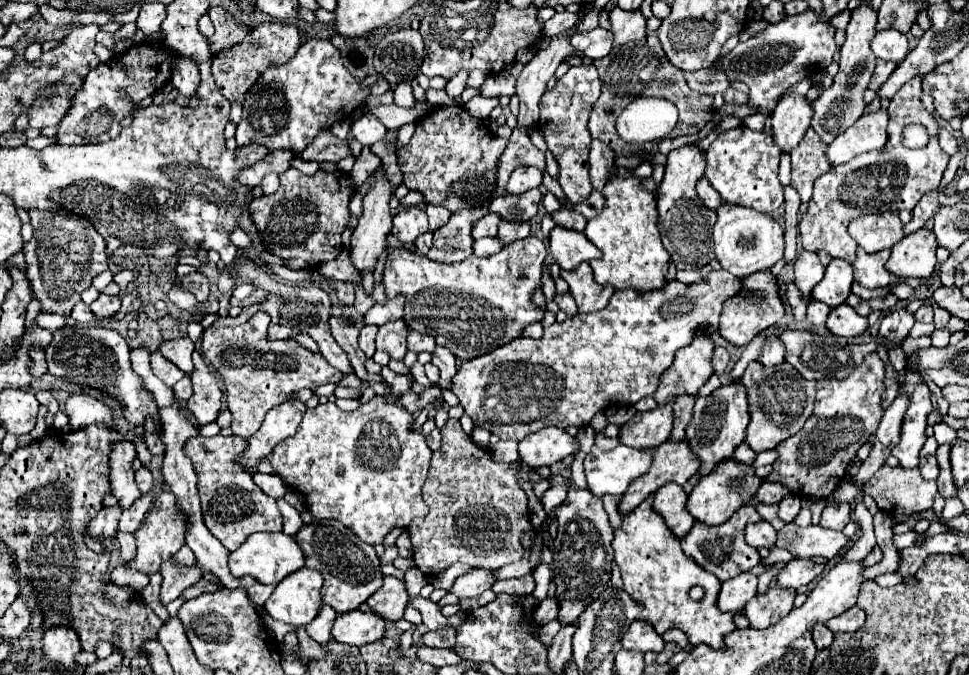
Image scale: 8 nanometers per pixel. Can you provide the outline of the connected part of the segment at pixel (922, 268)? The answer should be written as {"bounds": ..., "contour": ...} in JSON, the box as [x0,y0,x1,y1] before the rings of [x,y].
{"bounds":[888,229,936,279],"contour":[[[918,229],[892,247],[888,271],[896,277],[928,279],[936,271],[936,237],[930,229]]]}

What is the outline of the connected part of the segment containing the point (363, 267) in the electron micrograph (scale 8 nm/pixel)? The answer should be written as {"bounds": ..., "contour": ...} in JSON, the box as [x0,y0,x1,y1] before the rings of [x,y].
{"bounds":[348,169,394,285],"contour":[[[378,169],[378,179],[372,185],[372,189],[368,191],[368,195],[364,197],[364,215],[360,217],[352,239],[350,239],[350,257],[352,257],[352,265],[358,269],[360,279],[358,281],[348,281],[350,285],[356,285],[362,281],[362,273],[364,271],[374,271],[378,257],[386,251],[388,247],[388,235],[390,235],[390,227],[392,227],[392,215],[390,215],[390,207],[388,201],[392,197],[394,189],[388,185],[388,181],[382,175],[382,169]]]}

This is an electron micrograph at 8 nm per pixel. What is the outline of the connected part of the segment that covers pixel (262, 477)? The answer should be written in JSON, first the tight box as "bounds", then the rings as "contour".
{"bounds":[252,471,286,499],"contour":[[[256,471],[252,477],[254,477],[254,483],[256,483],[266,495],[270,495],[272,499],[284,497],[284,493],[286,493],[286,485],[284,485],[284,481],[282,481],[280,477],[276,477],[276,475],[268,475],[268,473],[260,473],[260,471]]]}

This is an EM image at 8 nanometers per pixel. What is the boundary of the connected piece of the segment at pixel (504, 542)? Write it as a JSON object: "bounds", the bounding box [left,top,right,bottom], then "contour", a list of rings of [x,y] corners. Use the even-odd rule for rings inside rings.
{"bounds":[408,419,534,575],"contour":[[[448,419],[442,427],[442,447],[432,455],[422,493],[430,513],[422,519],[414,519],[408,527],[412,535],[412,559],[422,573],[438,575],[456,561],[478,569],[500,569],[524,557],[526,549],[522,545],[522,535],[532,533],[534,525],[530,523],[528,495],[518,485],[518,463],[494,463],[488,449],[474,445],[474,441],[462,431],[458,419]]]}

